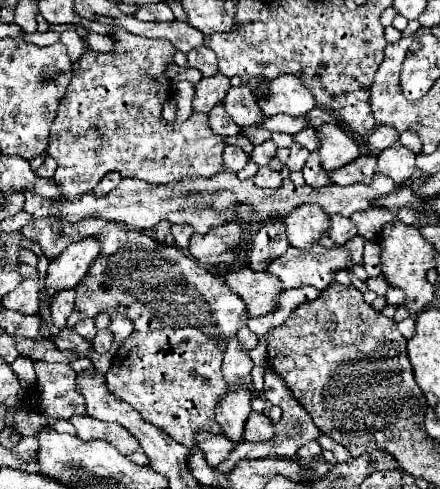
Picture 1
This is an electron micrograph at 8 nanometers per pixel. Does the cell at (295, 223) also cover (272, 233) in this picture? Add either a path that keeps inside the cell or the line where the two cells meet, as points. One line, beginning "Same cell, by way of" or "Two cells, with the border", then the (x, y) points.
Two cells, with the border (263, 222), (281, 222), (282, 224), (285, 224), (285, 233), (289, 242), (289, 246)

